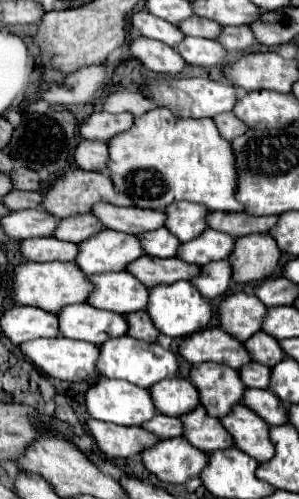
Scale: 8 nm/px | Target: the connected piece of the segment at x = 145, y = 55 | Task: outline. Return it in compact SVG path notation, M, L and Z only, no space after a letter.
M133 38L131 40L131 54L143 62L145 68L159 72L159 74L169 74L177 76L185 70L185 60L181 60L181 54L157 40L151 38Z

